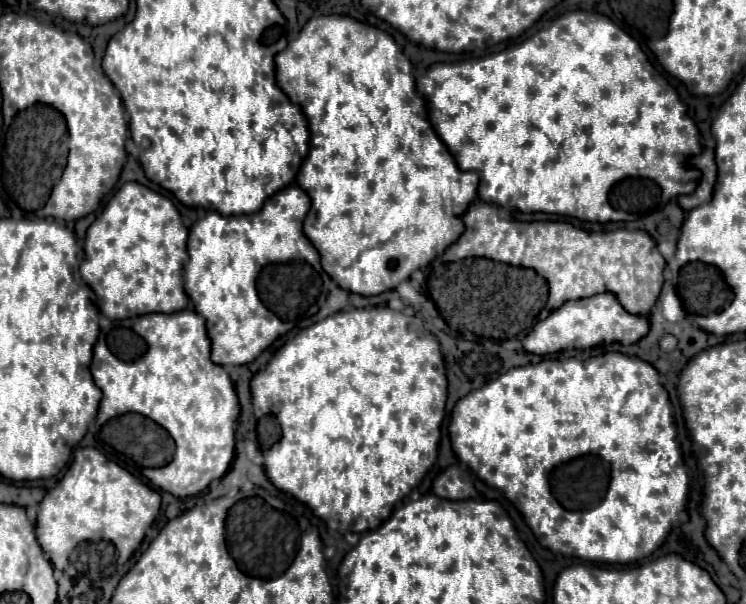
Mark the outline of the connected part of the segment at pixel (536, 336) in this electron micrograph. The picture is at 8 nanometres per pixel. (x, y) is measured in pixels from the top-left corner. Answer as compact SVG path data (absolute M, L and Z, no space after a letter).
M606 291L588 299L576 299L576 301L564 303L560 309L552 311L544 321L540 321L522 341L522 345L524 345L524 351L536 353L536 355L548 355L562 349L588 349L594 345L614 343L614 341L630 345L642 339L648 333L648 329L650 329L648 317L628 313L620 305L616 295Z

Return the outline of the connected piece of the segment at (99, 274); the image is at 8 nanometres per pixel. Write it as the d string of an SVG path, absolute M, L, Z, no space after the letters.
M134 181L124 183L110 199L102 215L90 225L84 241L86 261L80 265L80 275L96 293L100 311L110 319L128 319L146 313L174 313L186 309L190 303L184 291L184 263L188 261L186 237L188 229L182 225L172 199L146 185Z

